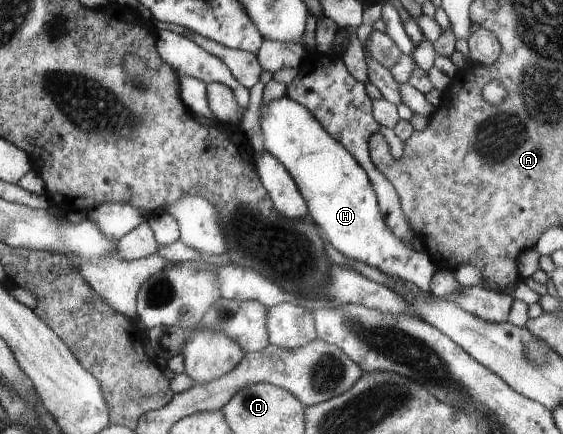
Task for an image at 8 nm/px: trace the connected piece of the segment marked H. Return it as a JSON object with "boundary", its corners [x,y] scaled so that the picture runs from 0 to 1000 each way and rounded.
{"boundary":[[[510,217],[483,228],[478,237],[465,233],[460,256],[462,290],[469,306],[469,343],[487,357],[517,401],[544,463],[547,498],[565,518],[575,548],[615,594],[652,608],[687,636],[735,652],[748,668],[762,673],[762,652],[778,622],[776,611],[764,597],[758,581],[737,578],[730,567],[716,560],[687,523],[673,488],[671,449],[663,422],[622,346],[602,323],[588,316],[588,309],[581,306],[574,293],[572,281],[544,244],[519,230]]]}

